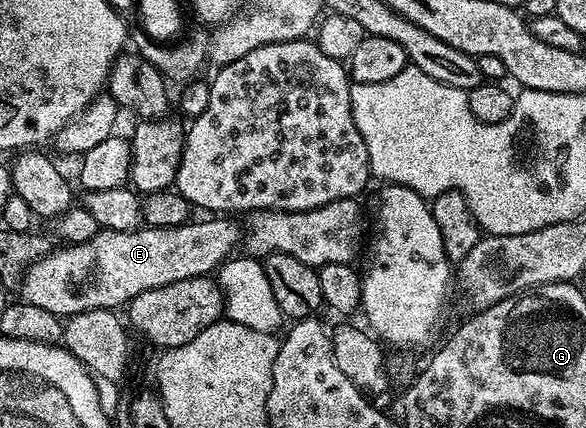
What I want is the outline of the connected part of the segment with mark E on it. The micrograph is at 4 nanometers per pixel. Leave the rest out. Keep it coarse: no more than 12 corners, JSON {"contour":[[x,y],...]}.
{"contour":[[241,226],[177,227],[63,244],[23,275],[22,301],[58,316],[126,307],[205,278]]}

